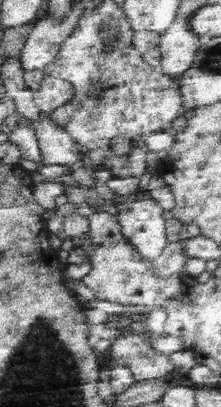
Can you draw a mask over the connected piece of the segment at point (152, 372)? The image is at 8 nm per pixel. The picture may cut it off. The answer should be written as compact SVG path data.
M147 332L117 337L106 351L109 363L127 368L136 382L171 375L176 367L170 356L155 351L148 343L150 339Z

